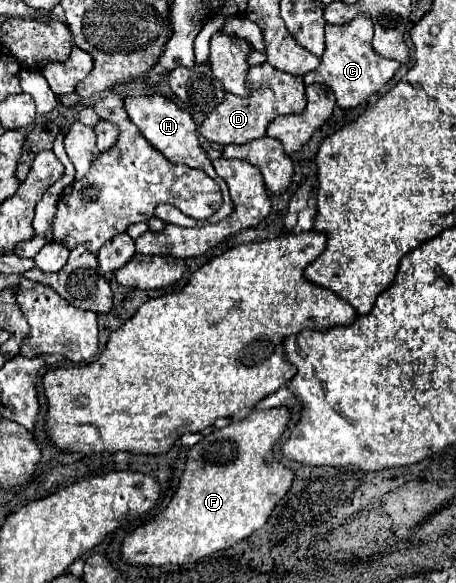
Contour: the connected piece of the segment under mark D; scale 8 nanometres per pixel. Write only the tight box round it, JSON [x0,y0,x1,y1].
[200,62,306,146]

